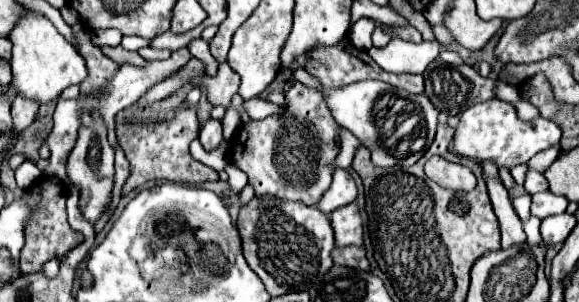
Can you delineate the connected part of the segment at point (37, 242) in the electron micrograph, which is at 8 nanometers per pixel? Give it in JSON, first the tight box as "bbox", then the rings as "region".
{"bbox":[19,182,81,274],"region":[[[51,182],[41,184],[41,204],[37,208],[37,214],[33,216],[33,222],[25,230],[27,242],[21,250],[21,260],[19,260],[21,272],[25,272],[25,274],[39,272],[47,260],[57,258],[57,256],[65,256],[73,246],[77,246],[81,242],[81,234],[71,230],[71,226],[67,222],[65,198],[67,198],[67,190],[63,186],[57,186]]]}

